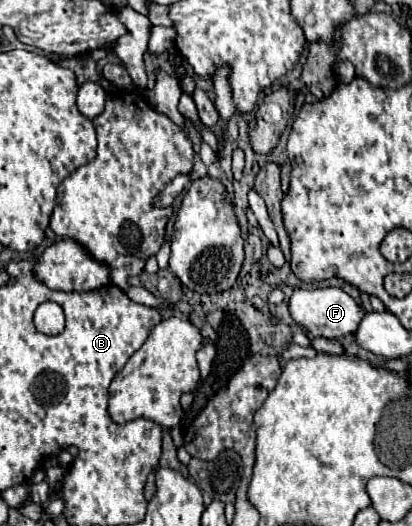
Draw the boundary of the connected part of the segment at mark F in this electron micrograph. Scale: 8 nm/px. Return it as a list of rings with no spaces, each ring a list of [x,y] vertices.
[[[318,287],[318,289],[296,289],[290,297],[290,315],[302,325],[310,337],[326,337],[338,339],[342,335],[350,335],[358,329],[358,323],[366,315],[364,309],[342,289],[338,287]]]

